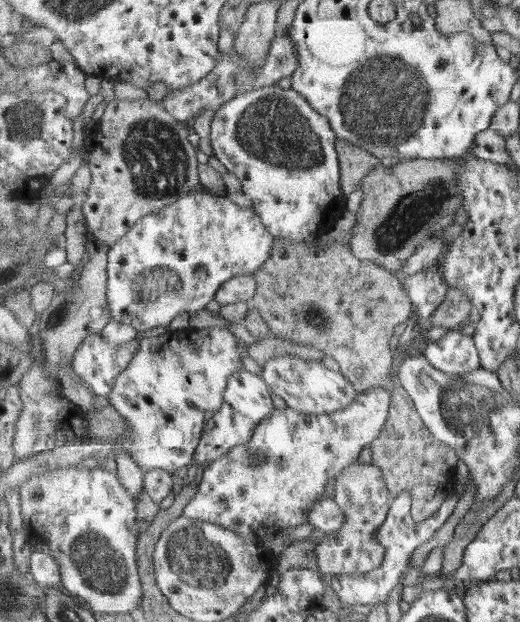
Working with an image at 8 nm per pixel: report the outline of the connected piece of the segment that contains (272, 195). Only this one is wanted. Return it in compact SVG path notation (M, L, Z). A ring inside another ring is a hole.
M275 84L236 96L216 112L209 138L213 156L236 175L242 191L252 201L251 208L259 214L274 238L305 243L311 234L332 232L335 220L345 210L342 170L336 149L339 136L330 120L315 110L298 90L285 90Z

